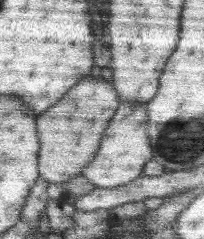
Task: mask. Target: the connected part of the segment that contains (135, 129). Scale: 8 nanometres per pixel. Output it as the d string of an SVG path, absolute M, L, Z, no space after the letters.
M122 102L122 106L109 123L105 131L105 140L101 143L101 150L97 158L85 167L84 175L99 188L117 188L140 179L149 161L155 159L156 150L153 148L151 134L149 134L149 106L133 106L131 102Z

